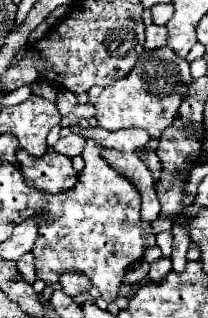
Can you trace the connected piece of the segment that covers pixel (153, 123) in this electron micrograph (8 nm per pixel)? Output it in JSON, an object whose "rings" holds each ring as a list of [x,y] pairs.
{"rings":[[[168,46],[144,52],[142,58],[138,58],[134,70],[126,78],[120,78],[108,88],[94,86],[88,90],[88,98],[96,106],[94,118],[98,126],[106,130],[144,128],[152,138],[160,138],[162,130],[170,126],[178,106],[186,96],[184,78],[192,78],[188,62],[174,54]]]}

